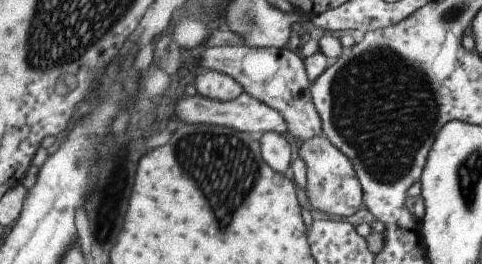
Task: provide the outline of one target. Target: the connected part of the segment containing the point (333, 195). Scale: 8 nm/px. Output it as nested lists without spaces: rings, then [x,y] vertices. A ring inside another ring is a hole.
[[[322,133],[307,142],[302,142],[298,147],[299,158],[306,168],[302,193],[307,207],[336,217],[354,215],[363,202],[363,193],[351,161],[342,155],[342,152],[338,151],[338,148],[334,147]]]

